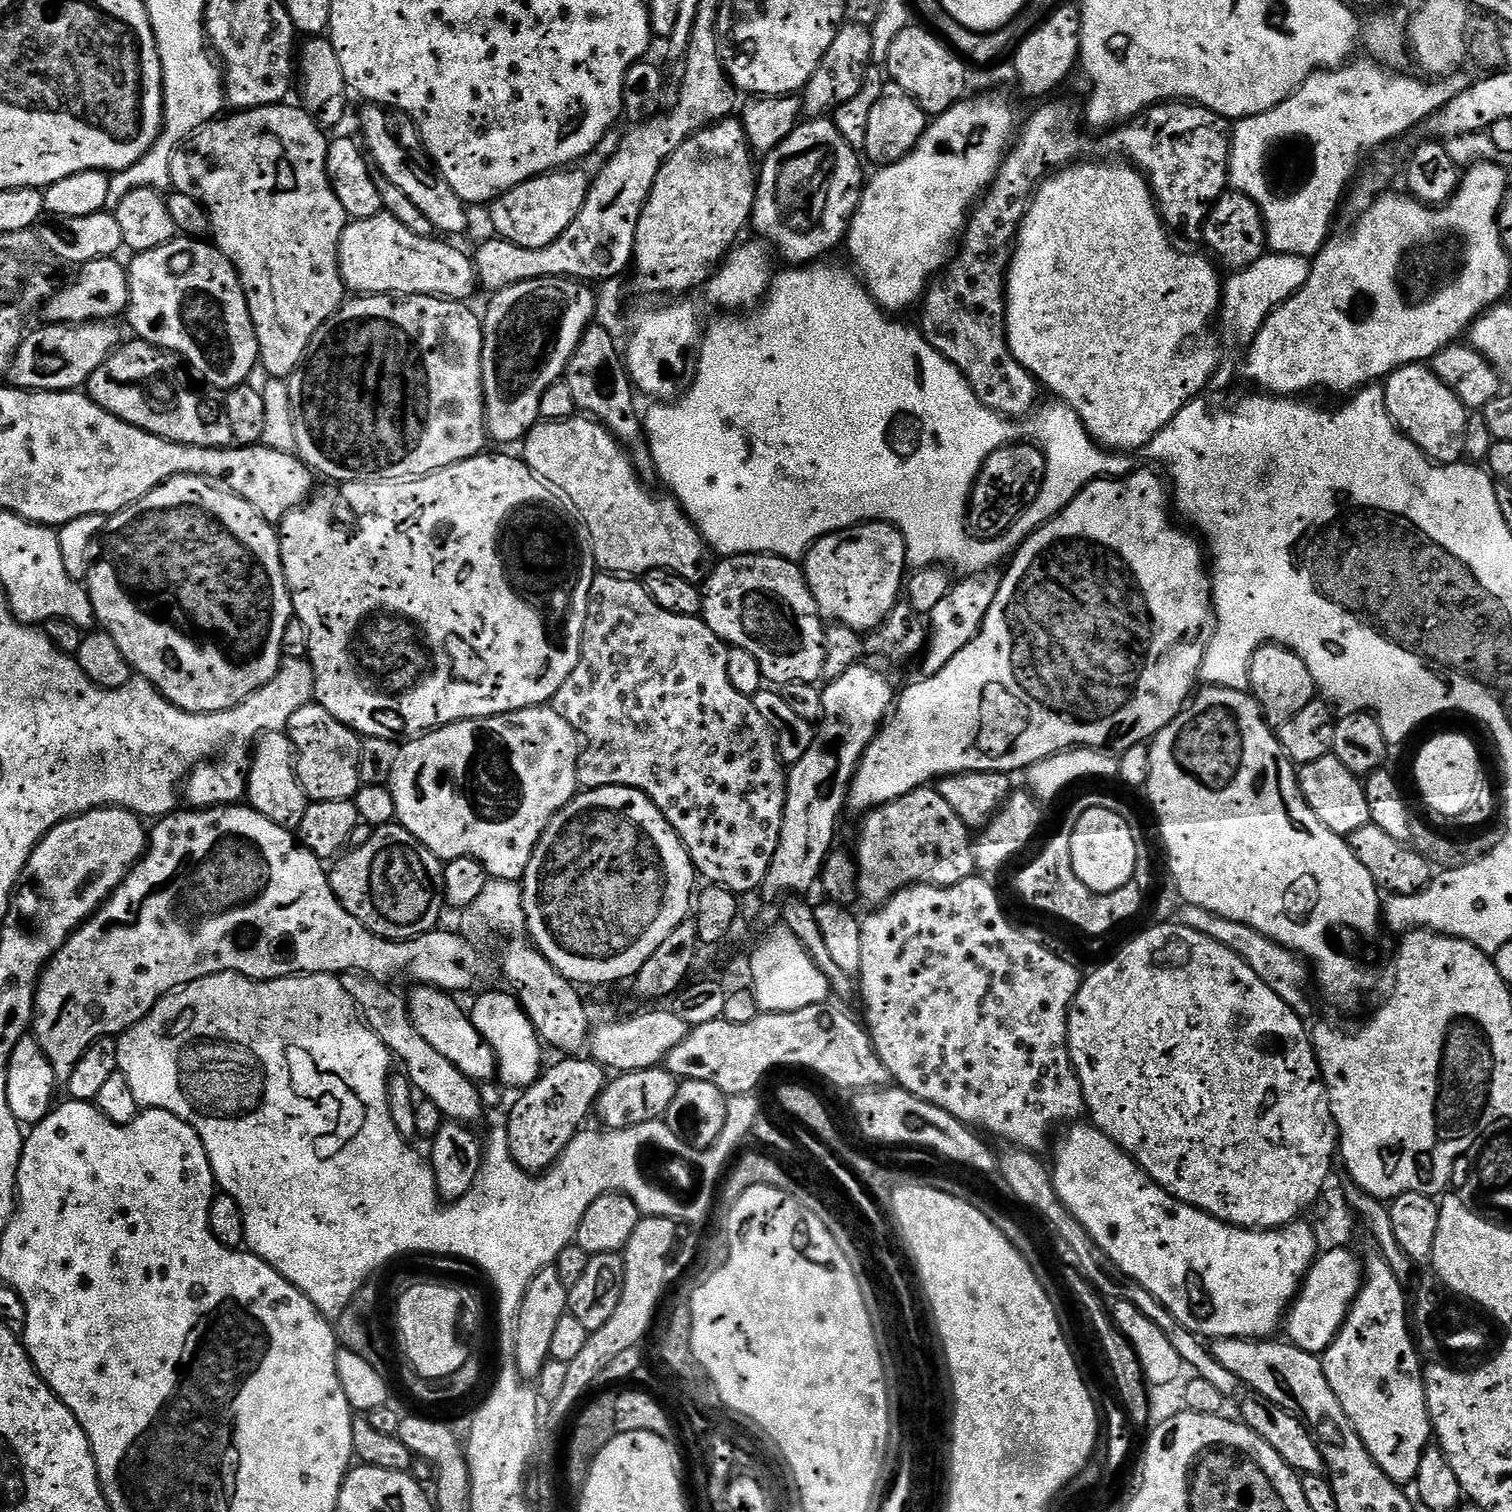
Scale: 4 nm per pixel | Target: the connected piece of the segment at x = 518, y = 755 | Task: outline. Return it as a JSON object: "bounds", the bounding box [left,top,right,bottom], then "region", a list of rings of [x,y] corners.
{"bounds":[390,706,582,881],"region":[[[551,706],[523,708],[501,716],[488,716],[485,720],[459,720],[456,724],[447,724],[445,728],[438,728],[426,736],[419,736],[417,740],[407,741],[397,751],[390,781],[396,807],[396,820],[410,834],[414,834],[414,838],[418,838],[418,842],[427,846],[442,862],[458,858],[474,858],[485,868],[491,879],[523,881],[526,866],[530,866],[530,858],[534,854],[546,826],[567,806],[572,797],[577,795],[576,761],[580,758],[581,747],[582,741],[576,735],[574,726],[570,726],[570,722],[566,722],[566,718],[562,714],[558,714],[556,709]]]}

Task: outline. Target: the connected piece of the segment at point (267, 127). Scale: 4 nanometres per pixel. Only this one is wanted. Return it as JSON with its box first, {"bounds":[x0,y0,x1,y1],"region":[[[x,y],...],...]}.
{"bounds":[170,102,350,378],"region":[[[285,102],[274,106],[252,108],[249,112],[233,111],[228,115],[213,120],[211,124],[205,124],[199,131],[193,131],[192,135],[181,144],[180,149],[172,155],[170,162],[172,188],[182,194],[190,194],[190,198],[197,200],[208,211],[211,239],[214,241],[215,247],[219,248],[220,253],[236,267],[236,272],[240,275],[242,290],[246,294],[250,318],[254,322],[254,330],[260,347],[259,363],[262,368],[268,371],[269,377],[287,378],[302,362],[302,358],[306,354],[306,346],[310,346],[317,330],[335,312],[340,311],[345,303],[346,289],[344,279],[340,276],[340,239],[344,233],[344,227],[350,223],[350,218],[342,210],[342,202],[338,202],[328,181],[326,154],[328,153],[329,137],[326,135],[325,129],[312,120],[309,112],[305,112],[302,107],[296,104],[292,105],[292,102]]]}

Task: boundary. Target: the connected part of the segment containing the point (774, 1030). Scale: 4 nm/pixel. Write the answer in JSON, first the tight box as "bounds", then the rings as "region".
{"bounds":[663,1004,890,1096],"region":[[[815,1004],[793,1012],[764,1012],[754,1022],[745,1022],[738,1026],[734,1022],[726,1022],[723,1018],[714,1022],[706,1022],[702,1026],[691,1029],[686,1038],[670,1050],[664,1059],[663,1067],[676,1077],[677,1081],[697,1080],[710,1082],[710,1086],[718,1086],[728,1096],[742,1096],[751,1093],[752,1088],[760,1084],[760,1079],[775,1068],[809,1068],[817,1072],[824,1080],[829,1080],[836,1088],[852,1088],[851,1090],[867,1090],[883,1088],[890,1077],[886,1066],[882,1066],[882,1058],[874,1050],[867,1029],[840,1008],[831,1004]]]}

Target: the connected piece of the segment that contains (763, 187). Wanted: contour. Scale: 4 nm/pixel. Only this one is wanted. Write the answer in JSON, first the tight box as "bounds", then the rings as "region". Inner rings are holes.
{"bounds":[750,118,866,266],"region":[[[808,118],[803,122],[796,125],[796,129],[790,133],[784,139],[783,142],[775,148],[769,156],[763,157],[762,163],[758,168],[758,179],[756,181],[756,197],[754,198],[754,206],[752,207],[752,219],[750,221],[751,227],[754,229],[756,227],[756,232],[761,241],[767,242],[769,245],[778,247],[784,251],[784,256],[789,260],[789,265],[792,266],[808,266],[813,262],[819,261],[816,260],[819,256],[824,256],[827,254],[831,248],[841,247],[842,241],[847,237],[848,228],[852,224],[852,215],[856,213],[857,206],[860,205],[860,199],[864,193],[864,186],[866,183],[866,172],[864,176],[864,168],[860,165],[860,160],[862,161],[862,156],[857,149],[854,149],[850,146],[850,142],[846,142],[846,138],[842,138],[842,134],[838,134],[838,126],[831,119],[828,118]],[[808,146],[820,146],[820,172],[778,172],[778,164],[790,156],[798,156],[804,148]]]}

